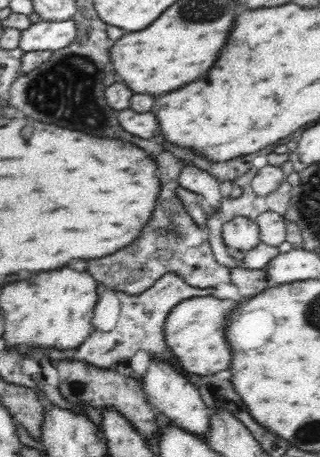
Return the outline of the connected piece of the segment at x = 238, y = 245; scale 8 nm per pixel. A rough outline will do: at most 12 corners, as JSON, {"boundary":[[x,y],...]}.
{"boundary":[[253,217],[223,223],[222,239],[243,252],[260,244]]}

